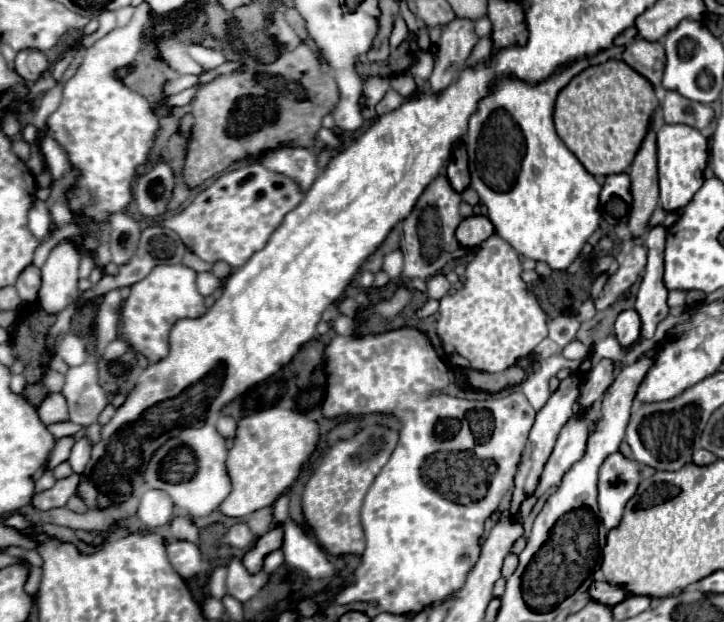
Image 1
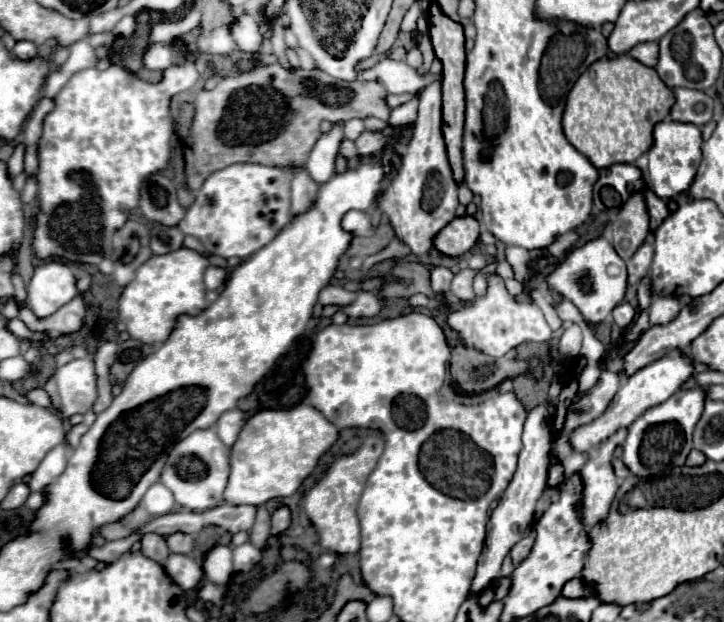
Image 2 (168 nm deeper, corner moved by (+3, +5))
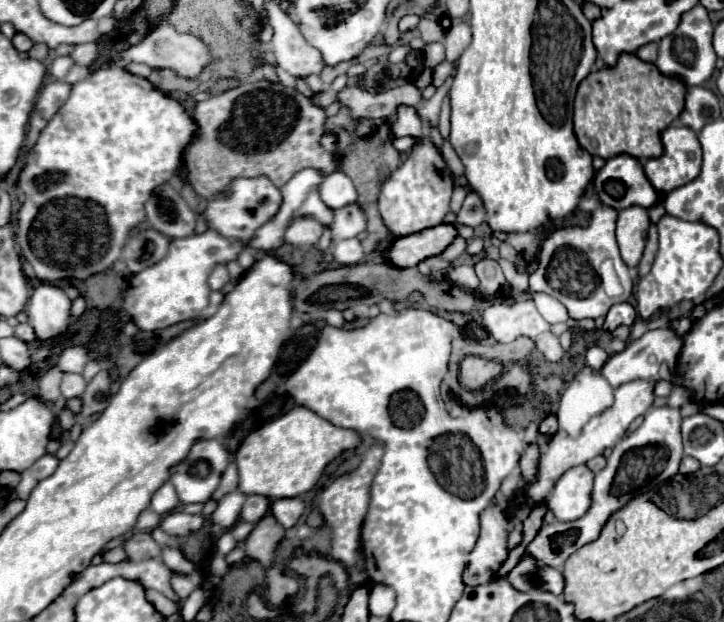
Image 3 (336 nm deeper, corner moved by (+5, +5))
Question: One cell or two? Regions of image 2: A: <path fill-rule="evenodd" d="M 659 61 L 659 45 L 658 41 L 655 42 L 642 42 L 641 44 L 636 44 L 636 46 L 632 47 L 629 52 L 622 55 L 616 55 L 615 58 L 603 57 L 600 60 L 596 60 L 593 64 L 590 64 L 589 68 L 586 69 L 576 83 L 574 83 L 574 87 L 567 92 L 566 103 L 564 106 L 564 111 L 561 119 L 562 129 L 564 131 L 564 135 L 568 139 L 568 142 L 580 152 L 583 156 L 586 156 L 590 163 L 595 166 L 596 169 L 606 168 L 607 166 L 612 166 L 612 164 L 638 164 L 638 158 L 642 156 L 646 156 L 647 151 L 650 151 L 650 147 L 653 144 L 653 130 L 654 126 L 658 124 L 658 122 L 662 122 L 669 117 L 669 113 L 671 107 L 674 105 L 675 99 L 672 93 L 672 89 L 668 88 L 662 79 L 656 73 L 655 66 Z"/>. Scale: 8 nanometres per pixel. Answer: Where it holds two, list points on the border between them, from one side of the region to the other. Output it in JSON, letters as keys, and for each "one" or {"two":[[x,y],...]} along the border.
{"A":{"two":[[626,53],[645,65],[654,68]]}}

